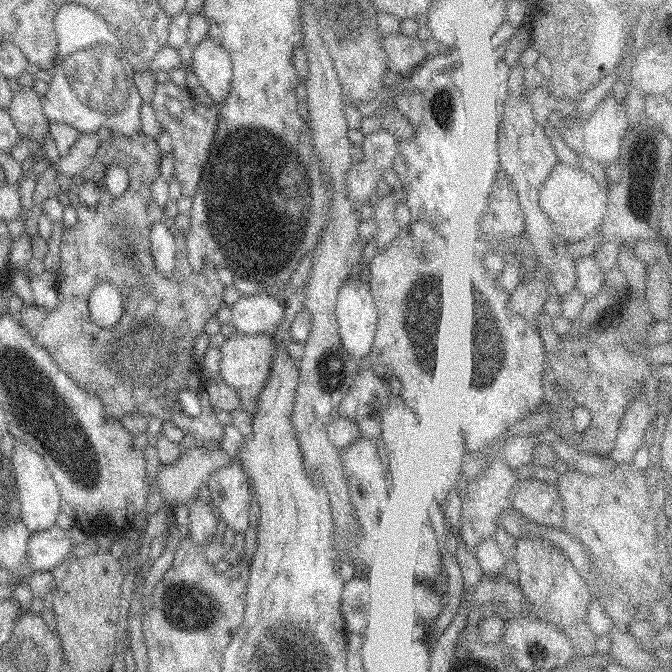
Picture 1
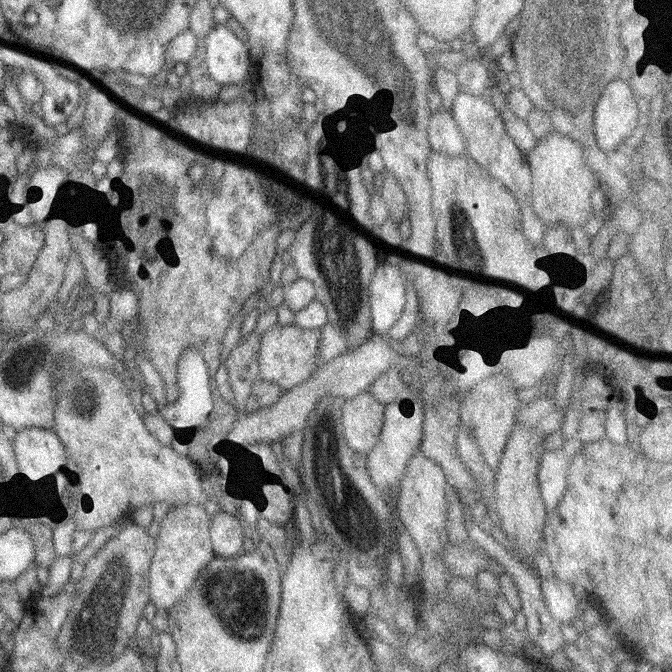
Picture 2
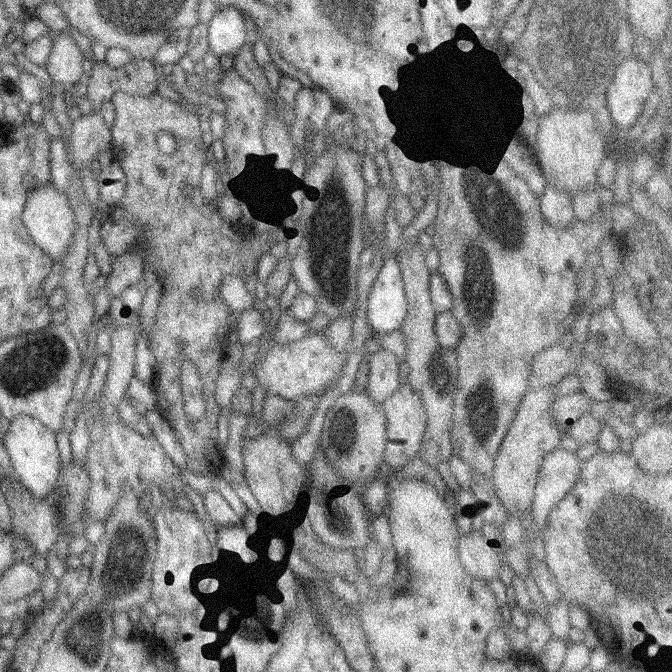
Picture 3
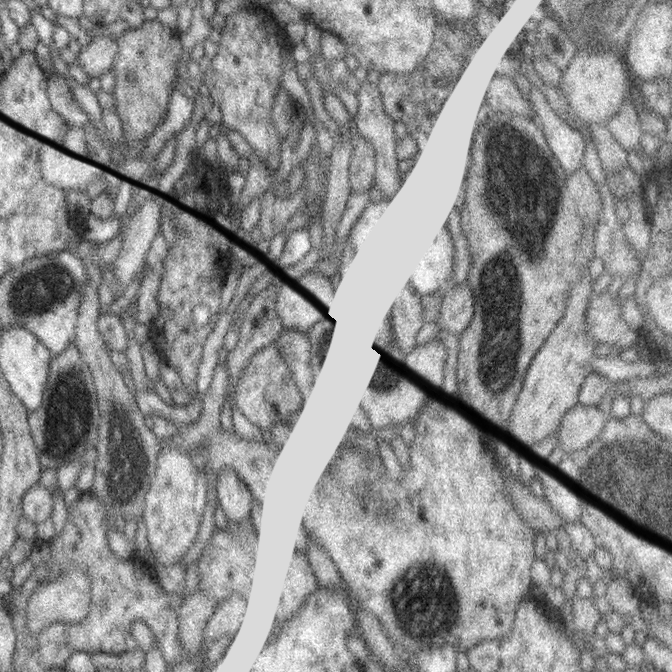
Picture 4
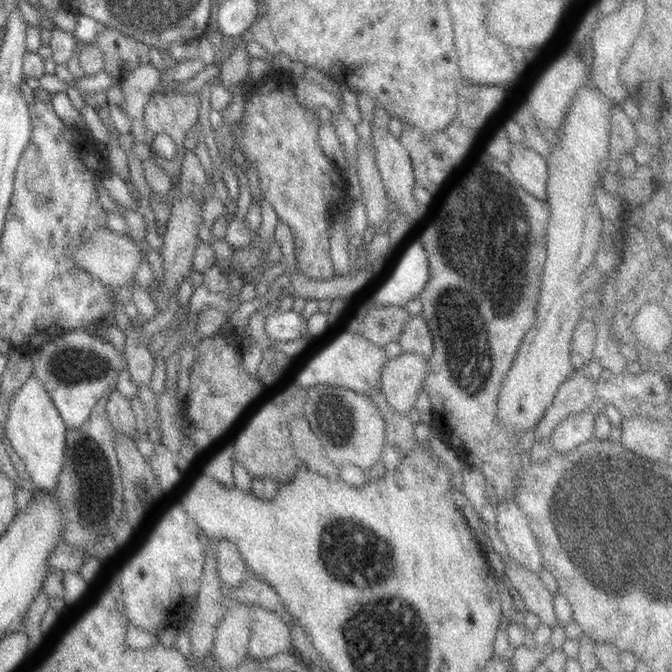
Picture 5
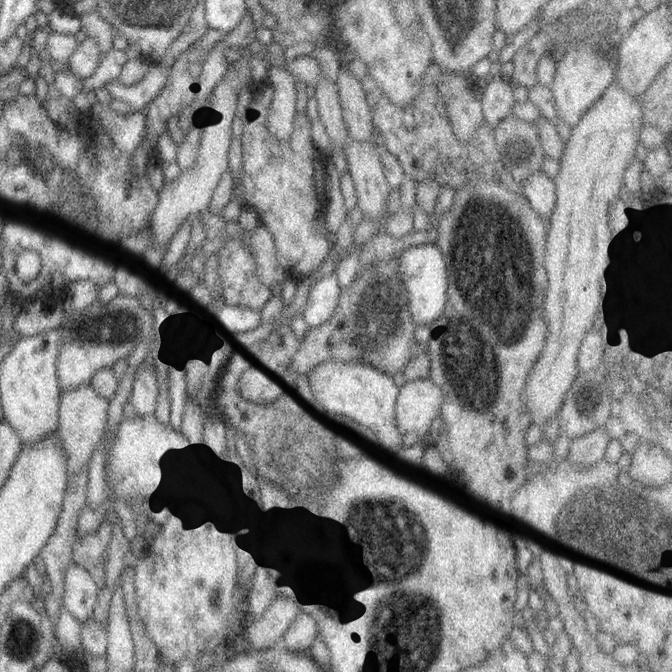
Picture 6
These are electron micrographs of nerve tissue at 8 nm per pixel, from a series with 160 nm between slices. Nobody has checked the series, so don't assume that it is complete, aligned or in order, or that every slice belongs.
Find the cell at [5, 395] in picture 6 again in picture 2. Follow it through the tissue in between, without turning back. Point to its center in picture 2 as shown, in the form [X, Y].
[40, 459]

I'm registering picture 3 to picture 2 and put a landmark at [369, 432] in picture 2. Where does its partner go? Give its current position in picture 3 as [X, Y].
[365, 441]

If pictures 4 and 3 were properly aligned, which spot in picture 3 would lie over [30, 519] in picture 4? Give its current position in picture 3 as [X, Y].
[36, 591]

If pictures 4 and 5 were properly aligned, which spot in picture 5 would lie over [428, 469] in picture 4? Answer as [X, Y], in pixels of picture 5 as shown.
[388, 521]

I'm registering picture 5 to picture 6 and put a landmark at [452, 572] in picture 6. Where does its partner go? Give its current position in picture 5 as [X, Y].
[431, 583]

